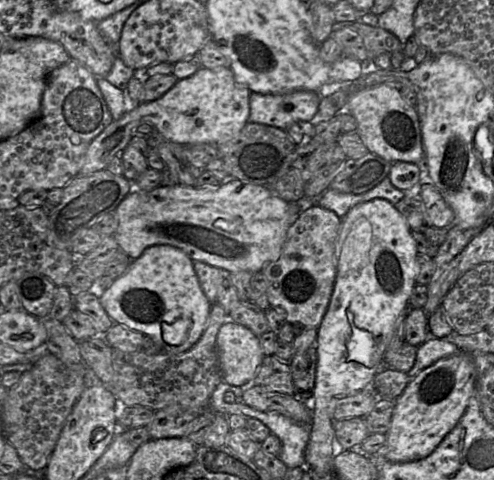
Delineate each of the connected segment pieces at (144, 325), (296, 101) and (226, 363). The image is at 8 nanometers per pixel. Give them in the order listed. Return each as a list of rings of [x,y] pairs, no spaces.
[[[171,245],[148,247],[108,289],[98,292],[98,297],[114,324],[151,337],[170,354],[184,353],[196,344],[213,305],[201,288],[194,261]]]
[[[296,90],[286,94],[261,94],[251,92],[249,122],[287,129],[297,121],[311,121],[316,114],[321,95],[319,91]]]
[[[231,320],[220,327],[216,344],[224,382],[243,388],[253,382],[264,358],[259,338]]]

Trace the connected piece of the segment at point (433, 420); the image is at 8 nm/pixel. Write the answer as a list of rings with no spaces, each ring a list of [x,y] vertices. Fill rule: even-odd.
[[[458,352],[423,369],[395,400],[386,444],[377,454],[395,463],[429,456],[465,413],[475,384],[476,367],[469,353]]]

